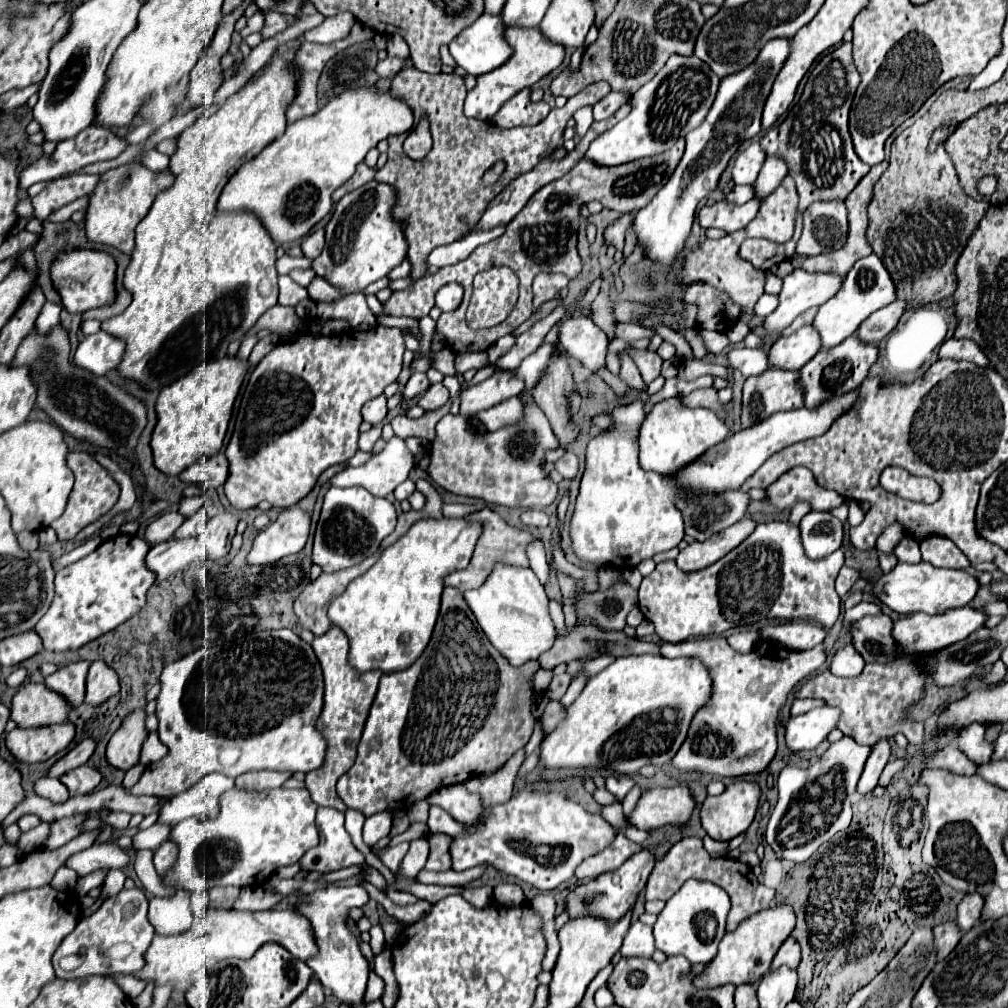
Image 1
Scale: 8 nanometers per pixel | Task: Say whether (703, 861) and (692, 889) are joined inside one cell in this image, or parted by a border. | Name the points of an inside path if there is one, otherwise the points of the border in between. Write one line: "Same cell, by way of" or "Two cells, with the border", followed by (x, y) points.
Two cells, with the border (667, 901), (690, 879), (711, 881), (723, 888)

